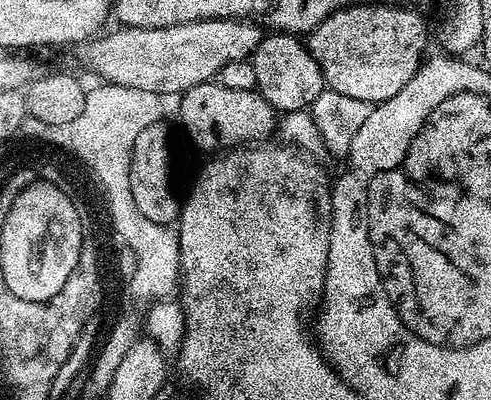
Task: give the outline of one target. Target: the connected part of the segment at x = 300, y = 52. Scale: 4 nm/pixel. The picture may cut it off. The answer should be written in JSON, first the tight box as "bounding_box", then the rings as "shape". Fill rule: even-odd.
{"bounding_box":[252,33,324,112],"shape":[[[289,33],[267,34],[258,44],[258,48],[254,50],[252,62],[256,69],[256,90],[259,95],[263,95],[274,106],[275,112],[305,111],[324,89],[322,70],[320,65],[316,65],[309,46],[301,38]]]}

